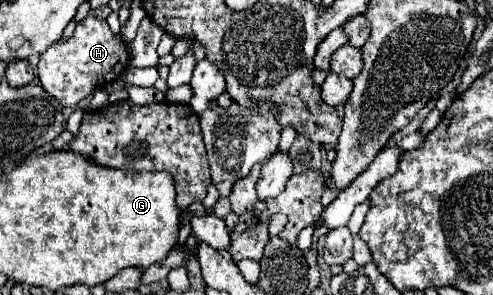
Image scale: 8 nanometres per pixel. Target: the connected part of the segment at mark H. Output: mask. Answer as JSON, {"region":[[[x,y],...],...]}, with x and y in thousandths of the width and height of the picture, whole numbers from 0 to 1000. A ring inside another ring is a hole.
{"region":[[[176,54],[156,75],[156,95],[140,136],[120,136],[103,149],[79,203],[75,251],[83,292],[124,353],[124,359],[156,359],[197,298],[237,271],[249,237],[262,224],[262,169],[245,122],[229,115],[209,61]]]}

